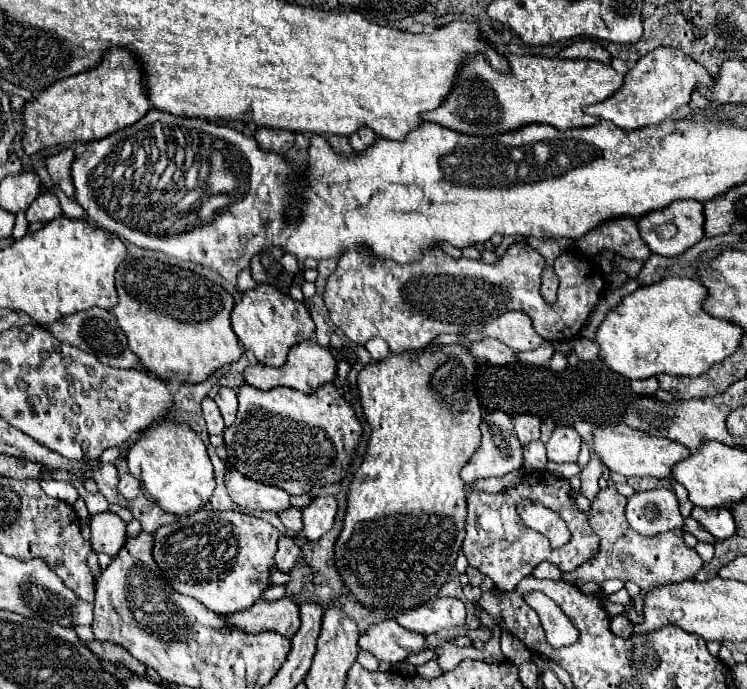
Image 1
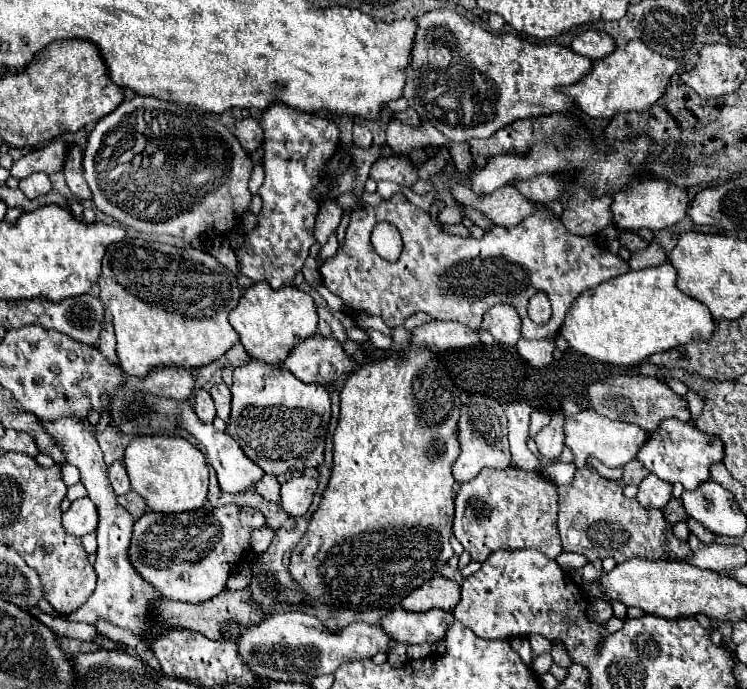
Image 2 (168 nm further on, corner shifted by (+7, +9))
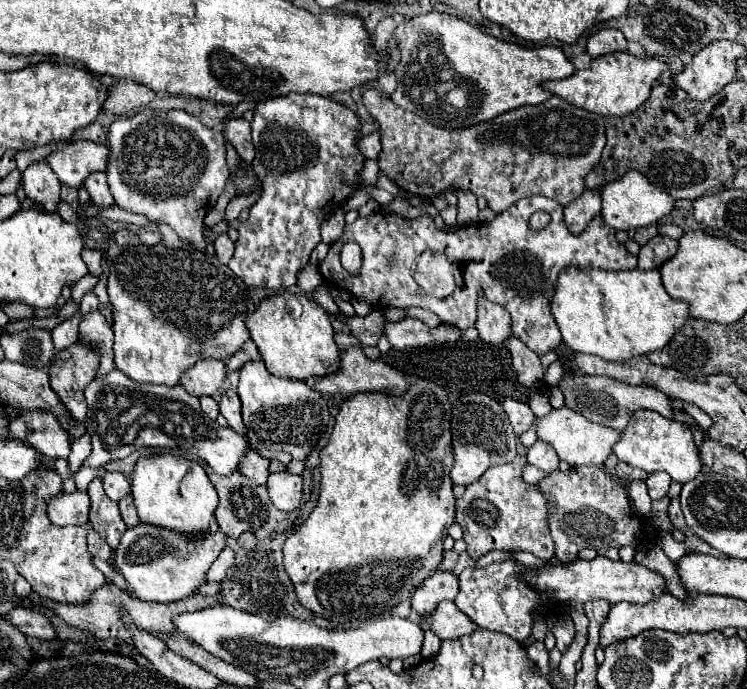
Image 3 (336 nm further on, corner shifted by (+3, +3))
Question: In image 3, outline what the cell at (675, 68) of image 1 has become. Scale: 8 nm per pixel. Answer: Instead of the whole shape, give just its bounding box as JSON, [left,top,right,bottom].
[545,52,669,116]

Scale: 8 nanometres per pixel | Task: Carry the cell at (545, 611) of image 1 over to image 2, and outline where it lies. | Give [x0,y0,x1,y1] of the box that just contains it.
[453,466,561,562]

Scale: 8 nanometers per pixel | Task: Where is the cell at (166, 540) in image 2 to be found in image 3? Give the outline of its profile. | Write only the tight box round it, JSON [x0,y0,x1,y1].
[115,522,227,602]

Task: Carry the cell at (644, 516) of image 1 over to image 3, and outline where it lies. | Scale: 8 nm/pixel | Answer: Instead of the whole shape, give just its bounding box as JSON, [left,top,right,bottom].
[647,472,671,500]

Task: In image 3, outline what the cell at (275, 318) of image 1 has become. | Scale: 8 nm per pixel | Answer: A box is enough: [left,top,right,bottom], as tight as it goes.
[245,294,339,380]

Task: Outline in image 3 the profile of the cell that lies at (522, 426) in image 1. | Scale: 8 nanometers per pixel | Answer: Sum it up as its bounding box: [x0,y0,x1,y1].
[503,398,535,436]

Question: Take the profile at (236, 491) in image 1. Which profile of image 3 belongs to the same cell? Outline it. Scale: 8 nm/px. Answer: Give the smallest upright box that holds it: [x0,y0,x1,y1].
[85,370,247,476]

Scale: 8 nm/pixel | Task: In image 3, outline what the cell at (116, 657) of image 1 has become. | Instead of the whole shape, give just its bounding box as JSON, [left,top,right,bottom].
[9,608,57,640]

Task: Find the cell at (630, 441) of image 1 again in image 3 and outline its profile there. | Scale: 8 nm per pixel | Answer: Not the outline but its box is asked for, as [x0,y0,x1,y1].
[535,406,621,466]

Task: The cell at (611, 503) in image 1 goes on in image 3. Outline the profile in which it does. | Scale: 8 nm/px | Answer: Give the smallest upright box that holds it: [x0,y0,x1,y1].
[539,468,657,562]

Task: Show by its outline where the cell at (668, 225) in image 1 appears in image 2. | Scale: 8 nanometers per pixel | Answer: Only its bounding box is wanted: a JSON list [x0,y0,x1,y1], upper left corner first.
[613,178,689,232]

